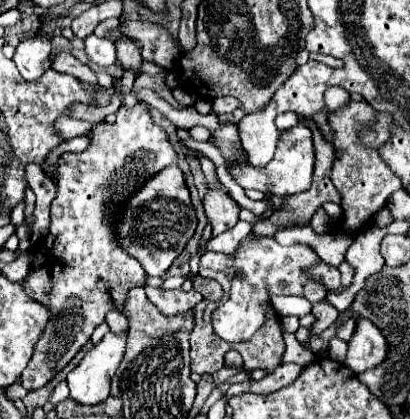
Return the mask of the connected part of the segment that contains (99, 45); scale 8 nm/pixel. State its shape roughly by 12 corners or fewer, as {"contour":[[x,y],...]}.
{"contour":[[88,36],[90,62],[108,68],[116,62],[114,42]]}

